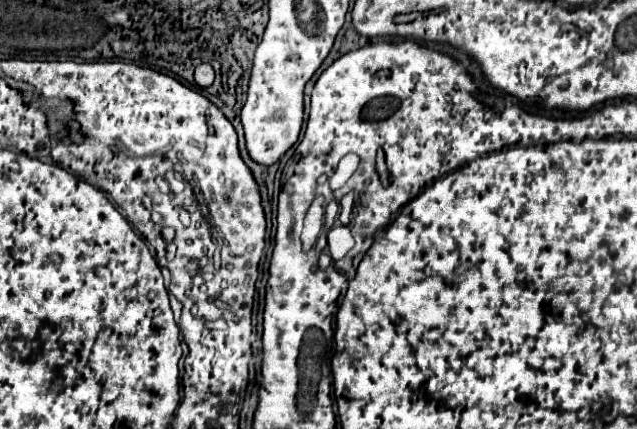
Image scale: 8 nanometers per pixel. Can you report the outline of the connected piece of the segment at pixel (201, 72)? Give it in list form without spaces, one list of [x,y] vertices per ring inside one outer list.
[[[203,63],[203,65],[199,65],[195,69],[195,85],[197,87],[205,89],[205,87],[209,87],[213,83],[213,79],[215,79],[215,73],[213,73],[213,67],[209,63]]]

